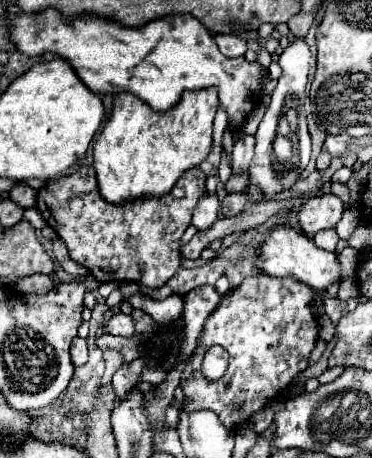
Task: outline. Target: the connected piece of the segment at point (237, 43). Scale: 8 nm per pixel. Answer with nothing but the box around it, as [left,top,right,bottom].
[215,34,247,58]

